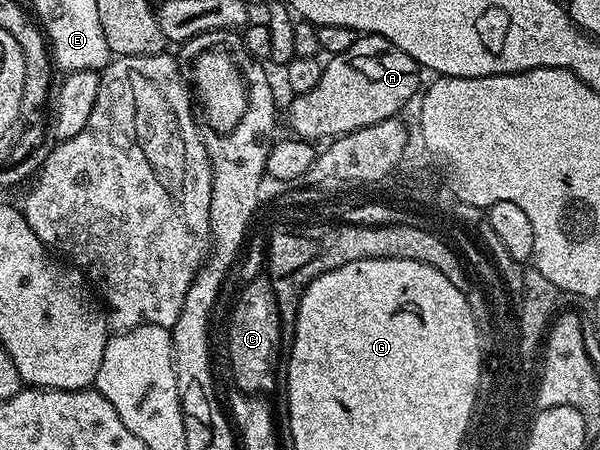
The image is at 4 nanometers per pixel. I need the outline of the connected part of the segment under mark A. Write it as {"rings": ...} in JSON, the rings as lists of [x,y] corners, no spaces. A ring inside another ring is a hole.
{"rings":[[[378,34],[359,36],[355,40],[355,44],[351,44],[351,48],[347,48],[347,52],[332,55],[328,61],[324,63],[319,76],[319,84],[315,84],[315,88],[311,88],[311,92],[296,95],[292,99],[294,102],[289,106],[289,126],[293,129],[290,131],[296,137],[306,140],[339,138],[342,134],[349,134],[353,130],[362,130],[388,118],[398,117],[402,113],[400,110],[413,97],[413,101],[418,97],[417,85],[420,84],[421,78],[417,75],[419,73],[417,62],[411,60],[411,56],[407,56],[407,52],[403,52],[403,48],[395,48],[395,44],[391,44],[391,40],[387,40],[383,36]]]}

